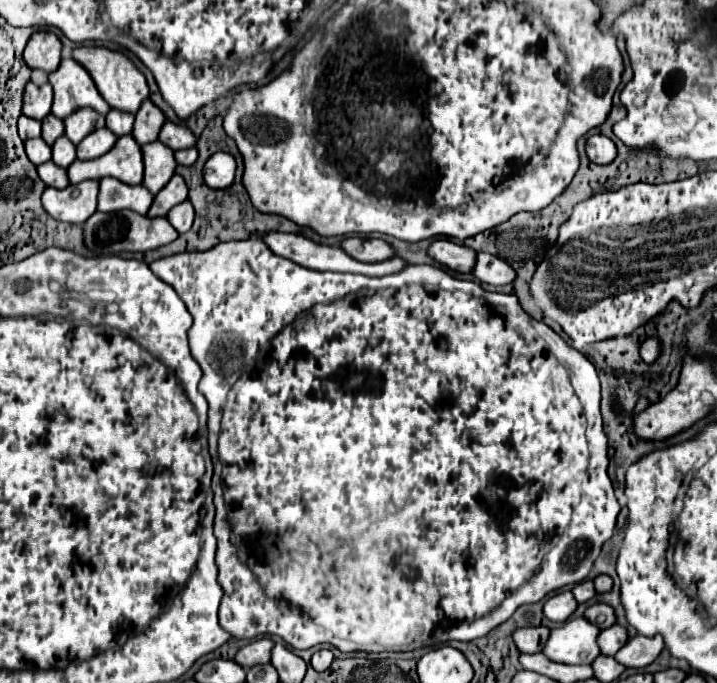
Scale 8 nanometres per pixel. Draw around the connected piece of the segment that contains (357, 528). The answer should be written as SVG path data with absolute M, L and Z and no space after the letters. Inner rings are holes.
M251 238L251 240L241 240L241 242L223 242L223 244L213 246L207 252L183 252L183 254L159 258L159 260L151 262L149 268L163 282L167 282L169 286L175 288L175 292L179 294L179 298L185 302L187 310L193 316L193 326L187 332L189 348L191 348L191 356L197 360L197 364L203 370L203 378L199 382L199 392L209 402L207 427L209 453L214 467L211 488L214 494L213 502L216 510L214 535L217 536L217 558L215 560L217 560L217 570L219 570L217 582L221 584L221 588L225 592L223 600L221 600L221 608L219 608L219 624L233 638L251 640L251 638L257 638L257 636L263 636L263 634L273 634L273 636L283 638L287 644L291 644L297 650L307 650L307 648L313 648L317 644L331 644L331 646L335 646L341 652L385 652L385 650L387 652L401 652L405 648L413 650L413 642L421 642L421 646L431 646L431 644L435 646L435 644L449 642L449 640L475 640L475 638L487 636L495 626L499 626L501 622L511 618L511 614L521 604L535 604L535 602L543 600L549 592L559 590L559 588L563 588L567 584L579 584L579 582L583 582L589 576L589 572L591 572L591 568L593 568L593 564L595 564L603 544L613 536L617 514L619 514L619 502L617 502L617 498L613 494L613 486L611 486L611 480L607 476L609 460L607 460L605 434L603 434L603 426L601 426L601 388L599 388L599 376L595 372L595 366L581 352L577 352L575 348L565 344L561 340L561 336L557 336L547 324L530 317L522 309L518 298L514 294L485 291L475 282L451 278L445 270L441 270L437 266L413 266L413 264L409 264L403 272L389 274L389 276L383 276L383 278L369 278L369 276L361 276L361 274L341 274L341 272L315 272L315 270L303 268L303 266L299 266L299 264L295 264L291 260L283 260L281 256L273 254L269 250L269 246L261 238L255 238L255 240ZM283 330L295 330L295 338L275 338ZM359 374L361 376L371 374L371 384L373 386L367 388L363 378L359 382ZM231 530L233 530L235 538L241 542L241 546L239 546L241 552L239 554L241 554L241 560L247 562L247 564L243 564L239 560L239 554L235 554L235 548L229 542Z

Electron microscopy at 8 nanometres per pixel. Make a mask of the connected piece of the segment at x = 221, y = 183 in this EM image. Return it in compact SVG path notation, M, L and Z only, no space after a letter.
M227 152L213 154L205 164L205 182L211 188L227 188L235 178L235 158Z

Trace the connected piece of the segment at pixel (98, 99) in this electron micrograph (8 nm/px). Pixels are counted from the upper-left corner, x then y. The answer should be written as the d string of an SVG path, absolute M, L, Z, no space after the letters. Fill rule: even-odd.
M73 58L61 60L59 68L49 74L49 84L53 86L53 108L51 108L51 112L59 118L69 116L71 112L75 112L77 108L83 108L83 106L91 106L99 114L107 114L107 110L111 108L111 106L107 106L105 98L99 94L97 86L93 84L93 78L87 74L87 70L83 66L79 66L79 62L75 62Z

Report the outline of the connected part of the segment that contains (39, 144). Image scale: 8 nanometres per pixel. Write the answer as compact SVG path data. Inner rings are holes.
M31 138L31 140L27 140L27 142L25 142L25 152L27 152L29 160L31 160L35 166L51 160L51 146L47 146L47 144L43 142L43 138Z

